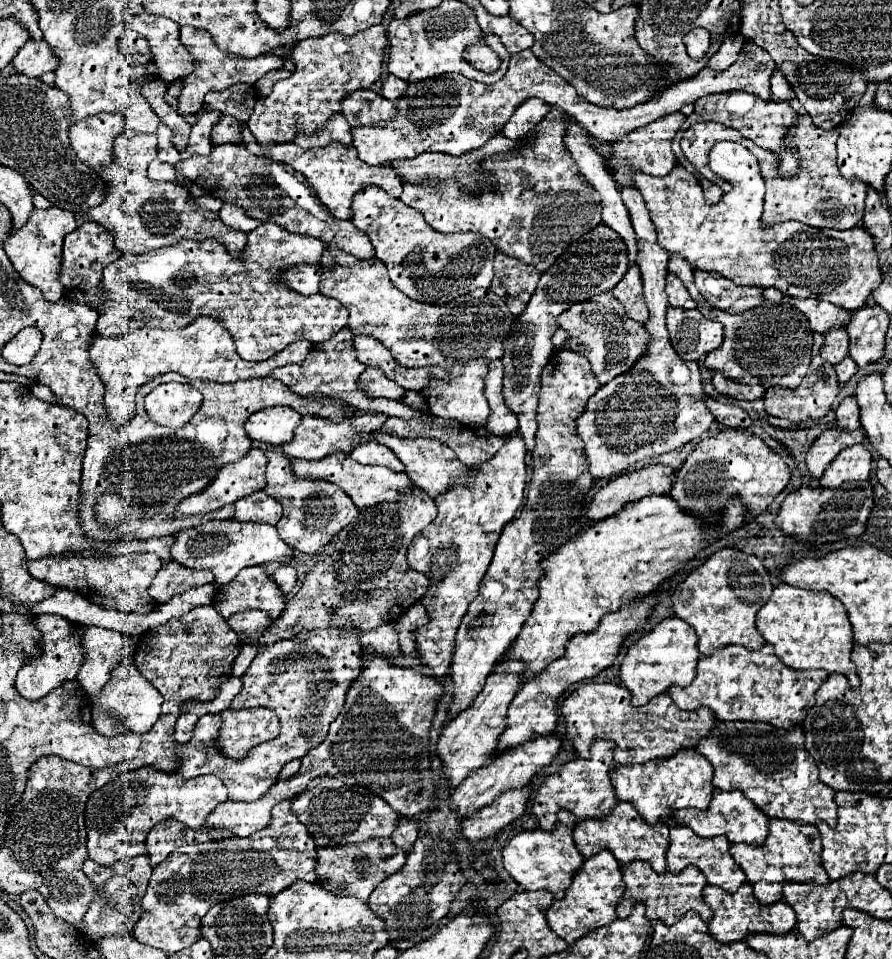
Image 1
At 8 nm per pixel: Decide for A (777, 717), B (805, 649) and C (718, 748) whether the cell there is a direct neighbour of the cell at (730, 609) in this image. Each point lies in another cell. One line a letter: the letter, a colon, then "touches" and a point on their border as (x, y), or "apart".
A: touches (734, 644)
B: touches (757, 612)
C: apart

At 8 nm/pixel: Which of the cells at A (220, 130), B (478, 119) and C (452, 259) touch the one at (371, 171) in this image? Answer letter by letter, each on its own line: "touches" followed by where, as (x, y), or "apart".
A: touches (241, 136)
B: touches (365, 160)
C: touches (365, 186)

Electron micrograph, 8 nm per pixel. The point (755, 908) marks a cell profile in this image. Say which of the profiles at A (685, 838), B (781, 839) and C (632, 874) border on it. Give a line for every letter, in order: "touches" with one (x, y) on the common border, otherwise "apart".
A: touches (724, 888)
B: touches (759, 900)
C: touches (706, 903)

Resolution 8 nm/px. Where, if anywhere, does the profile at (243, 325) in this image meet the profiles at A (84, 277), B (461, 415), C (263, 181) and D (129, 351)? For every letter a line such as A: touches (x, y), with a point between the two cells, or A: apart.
A: touches (101, 282)
B: touches (338, 302)
C: touches (295, 232)
D: touches (182, 327)

